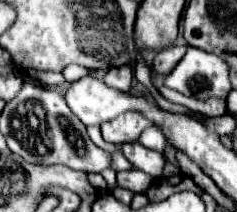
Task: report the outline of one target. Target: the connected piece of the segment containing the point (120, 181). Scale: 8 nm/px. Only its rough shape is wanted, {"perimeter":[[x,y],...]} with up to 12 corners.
{"perimeter":[[139,169],[117,173],[117,185],[145,193],[153,177]]}

